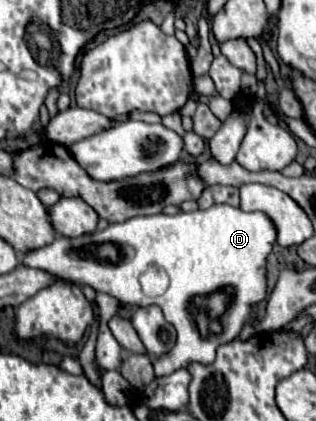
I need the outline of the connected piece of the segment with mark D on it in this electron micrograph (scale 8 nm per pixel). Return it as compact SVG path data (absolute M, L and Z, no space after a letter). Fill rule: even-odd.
M214 205L210 209L204 209L204 211L196 209L192 213L176 213L176 215L158 213L158 215L146 215L146 217L132 217L130 221L124 221L124 223L110 223L104 231L94 231L74 239L56 235L52 243L24 253L20 257L20 265L42 269L50 275L74 281L78 285L90 285L94 291L106 293L128 305L138 305L138 307L158 305L164 311L166 321L172 323L178 331L176 347L166 357L160 357L154 363L154 375L162 377L162 375L170 375L174 369L186 367L190 361L198 361L204 365L212 363L216 357L216 347L240 335L244 323L250 319L250 305L260 303L266 297L266 257L272 251L274 243L276 243L276 229L274 229L274 223L264 213L258 213L258 211L246 213L232 205ZM98 257L120 257L120 259L118 263L110 263L110 261L98 261ZM150 265L164 267L164 271L170 277L170 287L160 297L146 297L138 283L138 275ZM228 287L232 289L232 295L228 299L226 311L222 313L222 333L202 335L200 329L194 327L194 323L190 321L190 309L188 309L190 297L212 295L216 291L226 291Z

